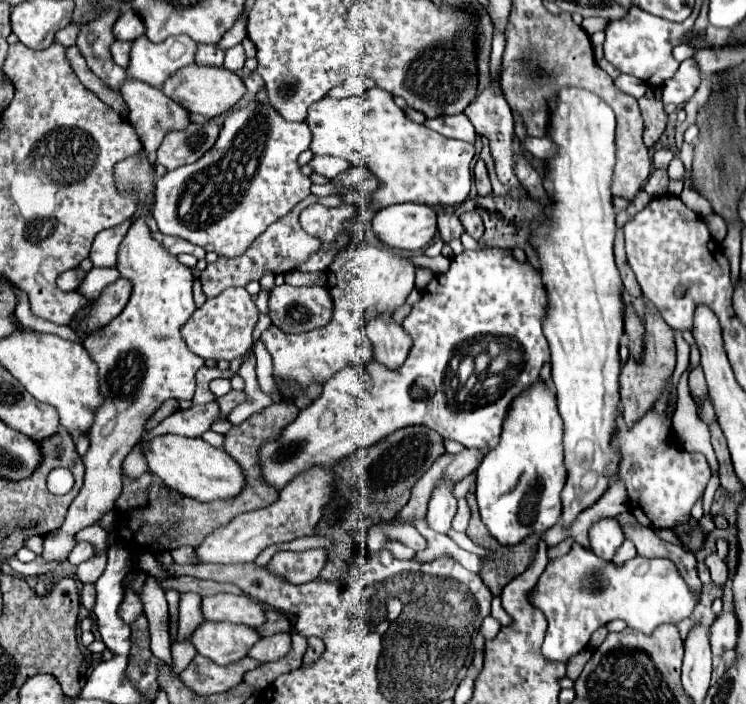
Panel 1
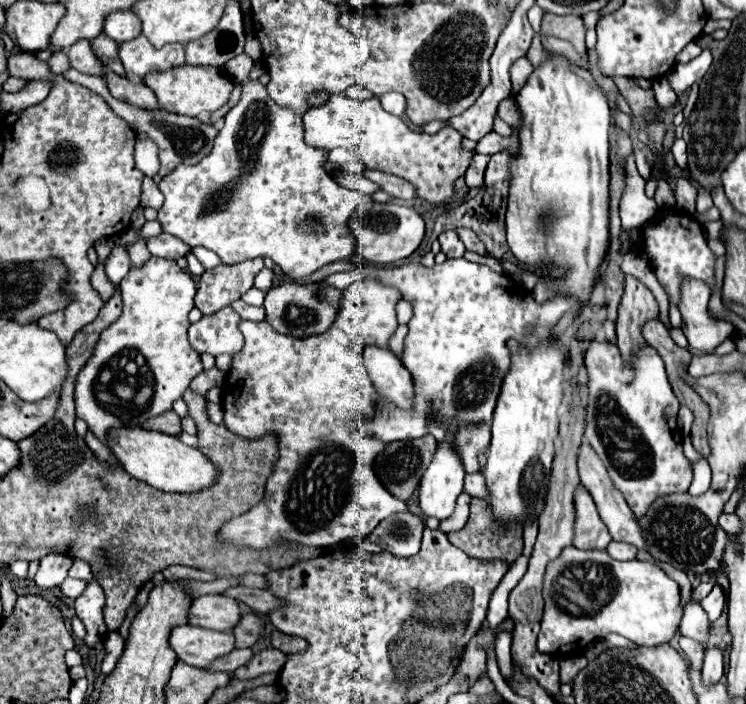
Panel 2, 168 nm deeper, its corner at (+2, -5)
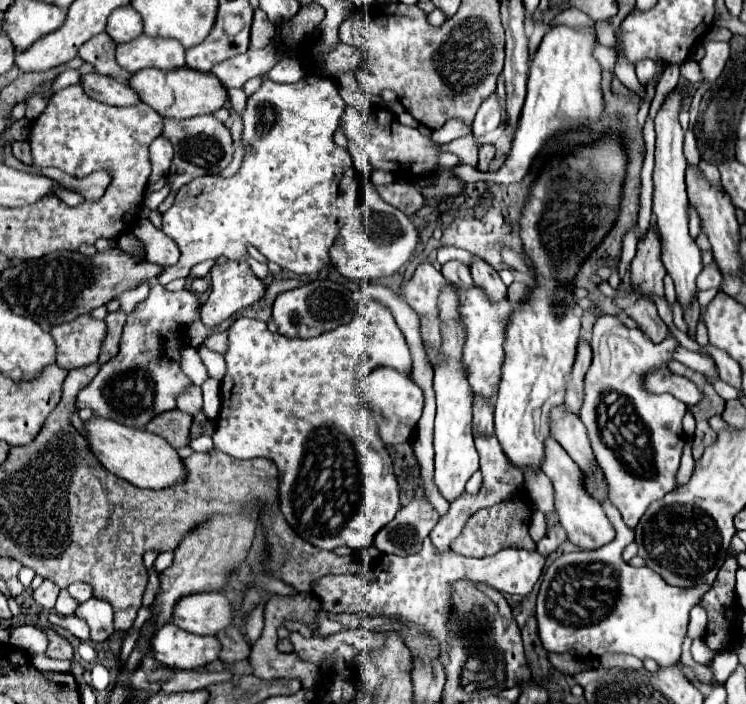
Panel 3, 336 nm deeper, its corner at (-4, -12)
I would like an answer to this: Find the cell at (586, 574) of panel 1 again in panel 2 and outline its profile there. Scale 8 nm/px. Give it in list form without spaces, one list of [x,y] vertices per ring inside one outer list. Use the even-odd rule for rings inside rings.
[[[574,545],[548,565],[542,595],[546,605],[538,649],[548,655],[578,653],[608,633],[618,633],[636,645],[654,647],[674,637],[682,617],[680,587],[660,565],[614,561],[606,551],[580,551]]]

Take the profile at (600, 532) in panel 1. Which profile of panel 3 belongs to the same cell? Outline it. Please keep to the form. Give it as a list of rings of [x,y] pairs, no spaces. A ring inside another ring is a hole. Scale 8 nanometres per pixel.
[[[546,438],[546,450],[544,450],[544,460],[542,460],[542,472],[550,478],[554,486],[554,506],[560,516],[560,524],[568,532],[568,540],[580,548],[596,550],[602,548],[604,544],[612,542],[616,532],[610,520],[606,518],[600,502],[590,498],[582,486],[582,474],[580,468],[574,464],[574,460],[566,454],[566,450],[552,438]]]

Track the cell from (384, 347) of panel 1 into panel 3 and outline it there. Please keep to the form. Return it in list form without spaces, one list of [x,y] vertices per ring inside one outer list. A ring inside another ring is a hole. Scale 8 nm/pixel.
[[[376,368],[364,380],[356,384],[356,400],[352,402],[352,410],[368,410],[378,426],[378,436],[386,446],[396,446],[408,442],[424,408],[424,394],[412,382],[412,378],[402,376],[392,368]]]

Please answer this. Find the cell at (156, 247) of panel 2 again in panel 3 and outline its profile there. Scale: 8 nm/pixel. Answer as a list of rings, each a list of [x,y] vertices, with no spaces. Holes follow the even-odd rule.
[[[138,220],[132,230],[146,244],[146,260],[158,266],[174,266],[180,258],[178,246],[162,230],[154,228],[150,220]]]

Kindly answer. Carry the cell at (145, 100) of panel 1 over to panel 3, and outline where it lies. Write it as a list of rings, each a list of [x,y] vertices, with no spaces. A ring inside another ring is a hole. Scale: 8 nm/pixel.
[[[90,72],[80,78],[80,84],[92,100],[98,100],[110,106],[132,106],[140,102],[136,92],[128,84],[122,84],[110,76]]]

